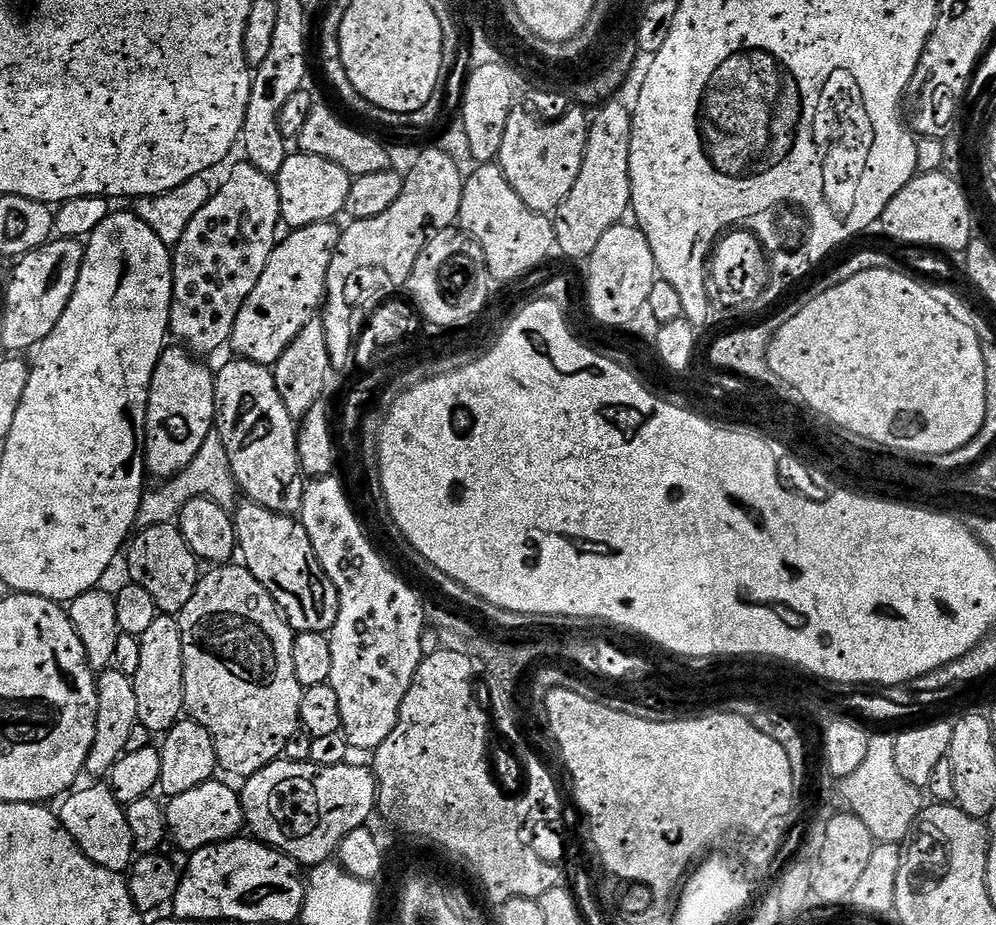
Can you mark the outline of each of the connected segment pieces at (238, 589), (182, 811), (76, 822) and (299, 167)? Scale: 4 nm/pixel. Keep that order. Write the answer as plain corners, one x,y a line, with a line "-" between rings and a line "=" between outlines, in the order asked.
236,562
212,566
196,581
194,598
178,613
182,630
182,662
184,663
184,710
197,720
214,738
219,771
247,778
258,774
267,764
281,759
286,742
301,731
300,707
305,688
294,674
294,633
280,613
274,598
=
220,778
207,780
202,786
194,786
194,790
186,790
186,794
171,797
167,801
164,818
168,823
171,843
176,843
184,854
191,854
211,844
239,837
245,827
239,791
223,784
=
92,786
82,790
82,788
69,793
62,801
61,808
58,808
58,815
63,824
63,828
72,838
76,845
95,865
102,866
103,869
111,872
125,873
131,867
135,848
133,838
130,834
130,826
126,821
123,805
114,798
111,789
107,786
=
302,151
290,154
282,162
282,170
274,177
280,199
280,219
289,229
305,228
311,224
327,224
335,221
346,206
346,194
350,194
353,177
342,166
334,166
326,158
311,156

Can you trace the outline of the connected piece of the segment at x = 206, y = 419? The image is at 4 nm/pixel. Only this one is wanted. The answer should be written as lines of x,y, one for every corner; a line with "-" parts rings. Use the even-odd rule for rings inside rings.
183,346
165,347
158,366
152,375
148,391
148,413
144,427
144,466
149,477
160,476
161,481
170,480
190,462
194,454
202,450
202,442
214,431
216,423
216,378
213,369
208,369
203,359
197,358

